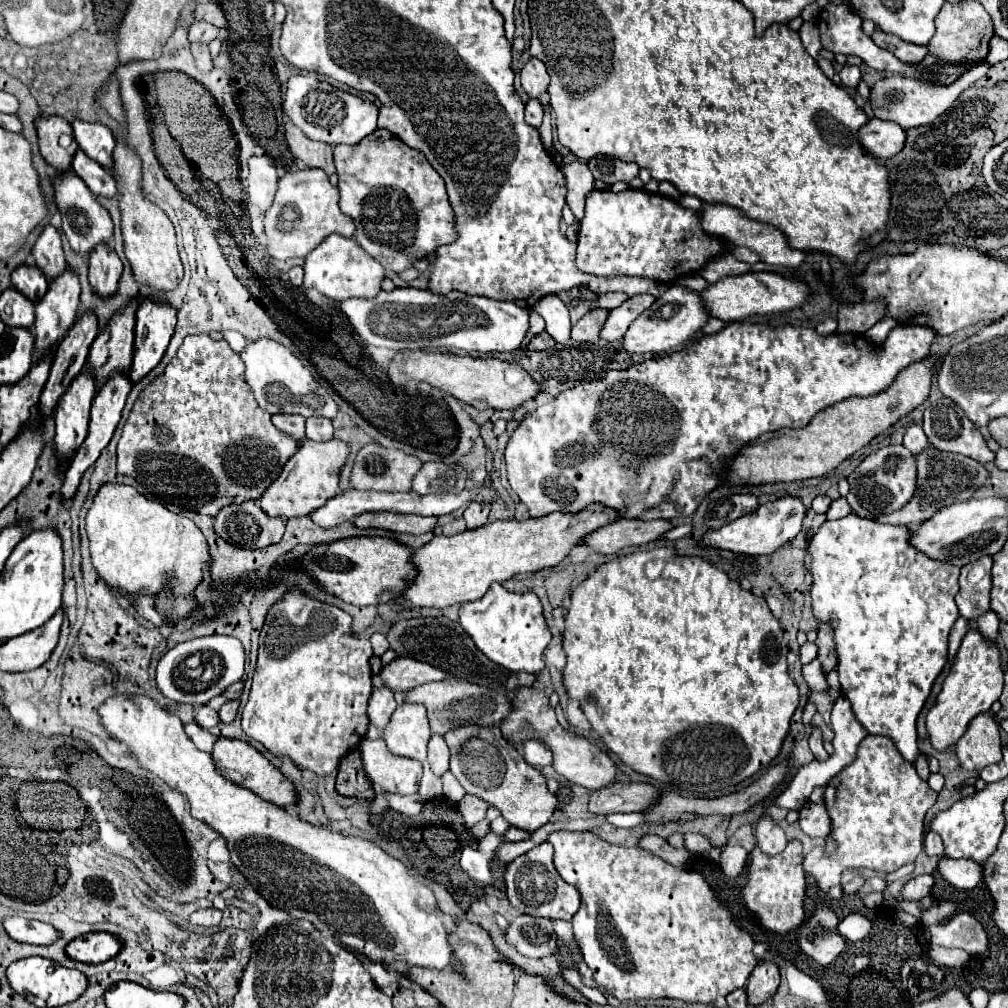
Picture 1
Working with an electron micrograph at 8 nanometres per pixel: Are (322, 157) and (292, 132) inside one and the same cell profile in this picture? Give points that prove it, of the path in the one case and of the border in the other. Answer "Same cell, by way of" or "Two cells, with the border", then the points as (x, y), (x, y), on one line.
Same cell, by way of (297, 146)

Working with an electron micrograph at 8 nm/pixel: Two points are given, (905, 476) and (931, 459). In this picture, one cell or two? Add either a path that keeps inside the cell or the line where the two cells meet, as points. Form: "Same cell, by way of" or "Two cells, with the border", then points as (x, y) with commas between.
Two cells, with the border (876, 520), (882, 515), (899, 511), (912, 500), (916, 492), (917, 483), (916, 456)

